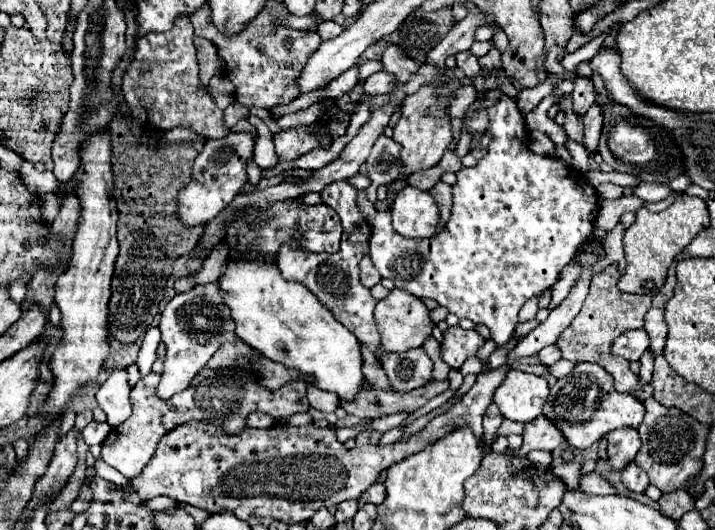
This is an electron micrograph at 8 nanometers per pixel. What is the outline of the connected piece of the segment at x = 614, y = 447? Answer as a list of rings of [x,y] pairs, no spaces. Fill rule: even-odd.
[[[616,429],[608,433],[608,465],[612,471],[622,471],[634,461],[640,449],[640,435],[636,429]]]

